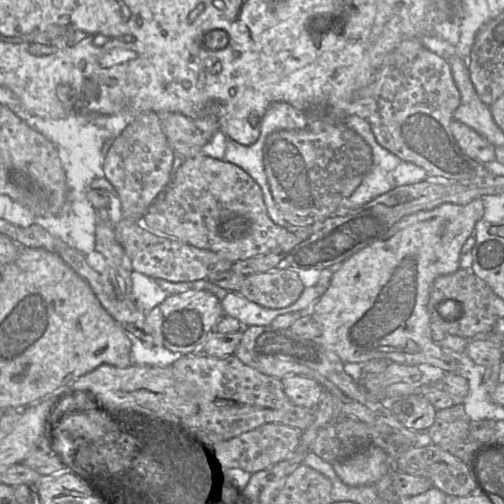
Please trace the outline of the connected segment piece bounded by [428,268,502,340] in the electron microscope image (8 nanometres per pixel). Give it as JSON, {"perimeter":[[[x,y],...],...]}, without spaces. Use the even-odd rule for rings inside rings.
{"perimeter":[[[459,268],[452,274],[439,276],[431,287],[428,311],[431,321],[447,335],[459,336],[468,340],[492,335],[498,327],[501,327],[502,320],[491,312],[488,301],[481,296],[478,290],[478,277],[470,269]],[[448,299],[458,301],[462,306],[462,315],[455,321],[443,319],[437,311],[438,305]]]}

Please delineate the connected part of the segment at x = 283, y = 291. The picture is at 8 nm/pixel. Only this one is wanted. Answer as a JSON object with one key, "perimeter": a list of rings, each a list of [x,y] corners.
{"perimeter":[[[294,269],[272,270],[244,279],[238,294],[270,309],[280,309],[295,303],[305,286]]]}

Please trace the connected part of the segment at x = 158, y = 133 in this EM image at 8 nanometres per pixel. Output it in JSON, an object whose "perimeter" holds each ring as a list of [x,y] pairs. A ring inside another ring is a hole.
{"perimeter":[[[154,112],[136,116],[115,139],[104,159],[105,177],[116,189],[123,218],[141,221],[144,214],[169,184],[175,152]]]}

